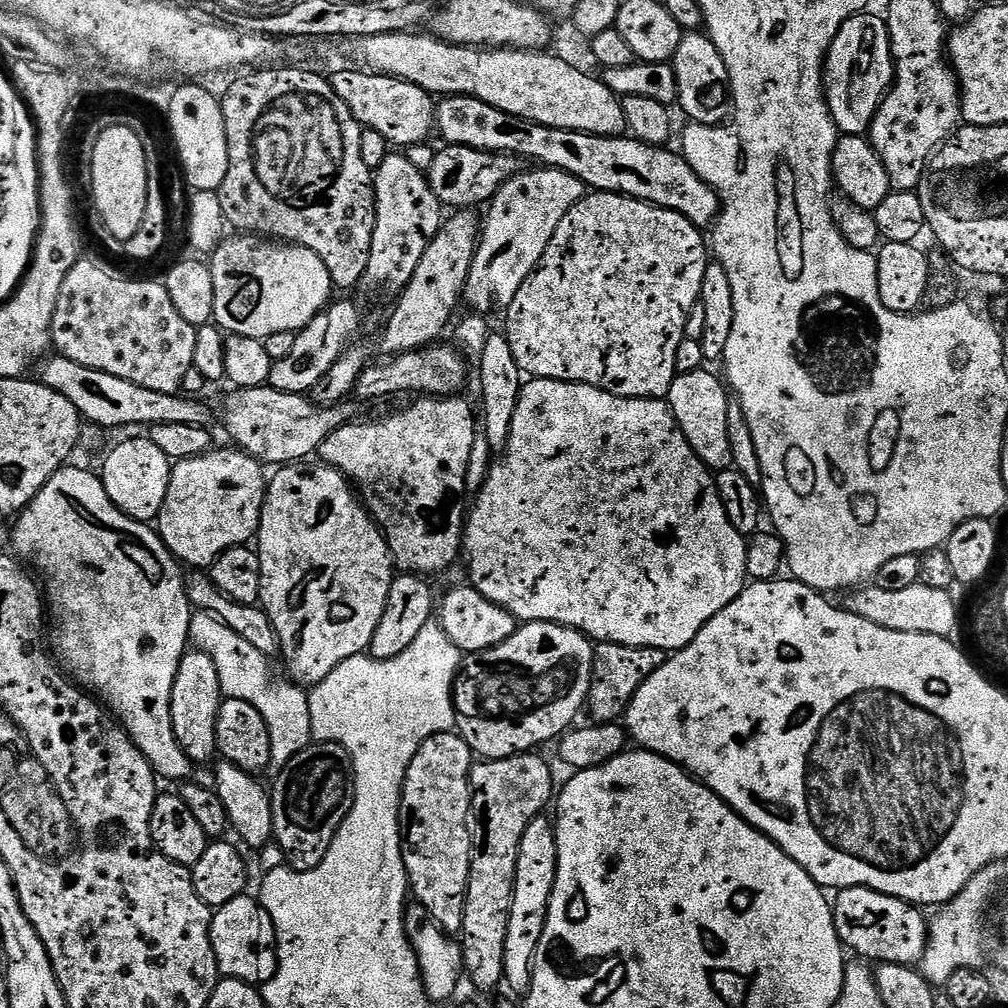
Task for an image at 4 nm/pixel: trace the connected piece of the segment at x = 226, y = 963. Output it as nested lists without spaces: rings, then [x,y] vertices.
[[[245,894],[215,909],[212,917],[212,949],[221,977],[244,980],[253,986],[263,986],[276,973],[278,958],[274,951],[276,931],[270,914],[259,899]]]

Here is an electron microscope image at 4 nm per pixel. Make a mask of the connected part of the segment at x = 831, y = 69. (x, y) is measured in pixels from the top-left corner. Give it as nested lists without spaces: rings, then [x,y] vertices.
[[[868,15],[851,16],[849,20],[842,22],[842,30],[838,30],[828,56],[824,59],[824,97],[828,99],[832,121],[846,136],[864,136],[871,129],[872,119],[876,117],[876,111],[884,101],[884,96],[891,88],[896,74],[896,62],[892,59],[892,39],[885,17]]]

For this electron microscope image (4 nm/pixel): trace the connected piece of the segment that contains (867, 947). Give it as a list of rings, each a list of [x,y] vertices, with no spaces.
[[[841,888],[835,896],[832,904],[834,926],[849,953],[857,952],[860,955],[857,957],[868,962],[876,960],[877,965],[916,966],[923,961],[930,924],[926,916],[924,920],[920,913],[923,911],[917,905],[907,904],[905,900],[869,888]]]

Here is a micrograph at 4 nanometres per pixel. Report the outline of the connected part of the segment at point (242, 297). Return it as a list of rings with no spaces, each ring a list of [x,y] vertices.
[[[236,234],[233,240],[231,240],[231,238],[225,239],[216,247],[215,252],[211,253],[210,267],[212,269],[212,277],[214,278],[214,310],[212,314],[215,323],[219,325],[225,333],[234,336],[245,336],[246,338],[267,341],[269,339],[268,336],[276,336],[279,332],[292,332],[291,334],[299,333],[300,329],[307,328],[308,323],[320,312],[325,311],[330,301],[333,299],[332,292],[334,293],[334,285],[330,274],[326,270],[326,266],[322,262],[322,258],[318,258],[318,254],[314,250],[303,248],[301,244],[288,244],[285,246],[280,242],[258,242],[255,235]]]

